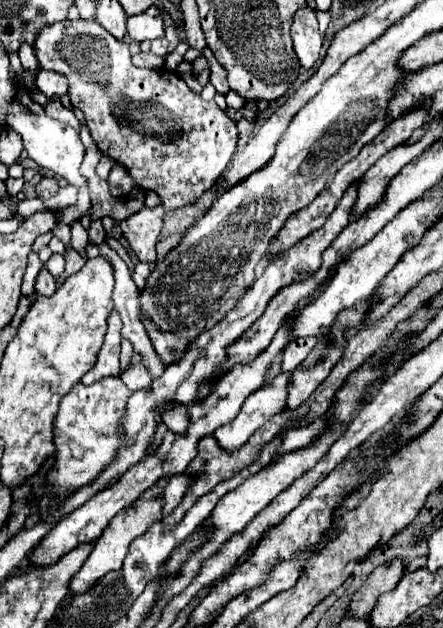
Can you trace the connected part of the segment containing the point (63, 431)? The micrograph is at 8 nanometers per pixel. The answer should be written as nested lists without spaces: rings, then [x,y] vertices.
[[[107,376],[101,378],[99,382],[91,384],[91,386],[83,386],[77,384],[61,402],[59,406],[59,414],[55,418],[55,446],[57,446],[57,458],[55,458],[55,466],[49,470],[47,474],[47,492],[51,498],[63,498],[67,494],[71,494],[75,488],[89,484],[91,480],[97,478],[97,474],[113,460],[119,440],[117,436],[117,424],[123,416],[125,404],[131,396],[131,390],[127,390],[127,386],[121,382],[121,378],[117,376]]]

